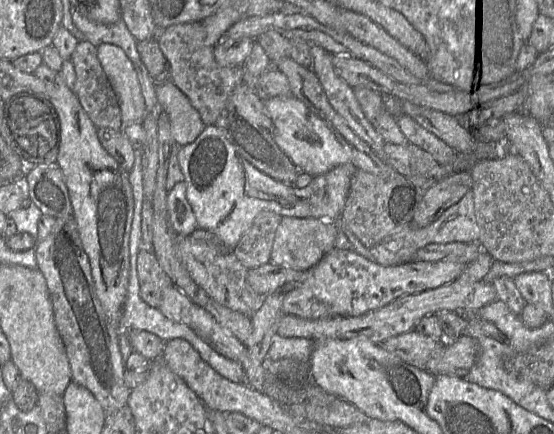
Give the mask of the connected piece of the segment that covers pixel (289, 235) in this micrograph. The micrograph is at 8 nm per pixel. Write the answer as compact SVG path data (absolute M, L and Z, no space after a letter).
M283 217L275 233L270 262L298 271L307 271L335 248L337 234L338 225L334 221Z

